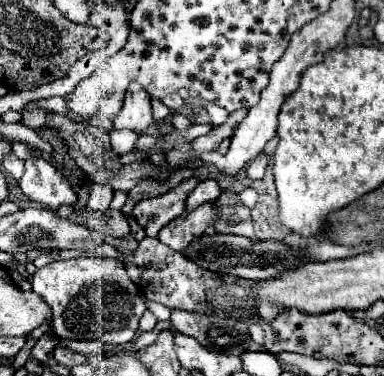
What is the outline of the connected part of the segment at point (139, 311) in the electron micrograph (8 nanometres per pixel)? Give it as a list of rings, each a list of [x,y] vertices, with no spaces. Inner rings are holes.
[[[79,256],[51,262],[31,276],[31,286],[53,310],[53,332],[71,340],[131,342],[139,318],[147,308],[139,298],[139,288],[127,276],[125,266],[113,258]]]

